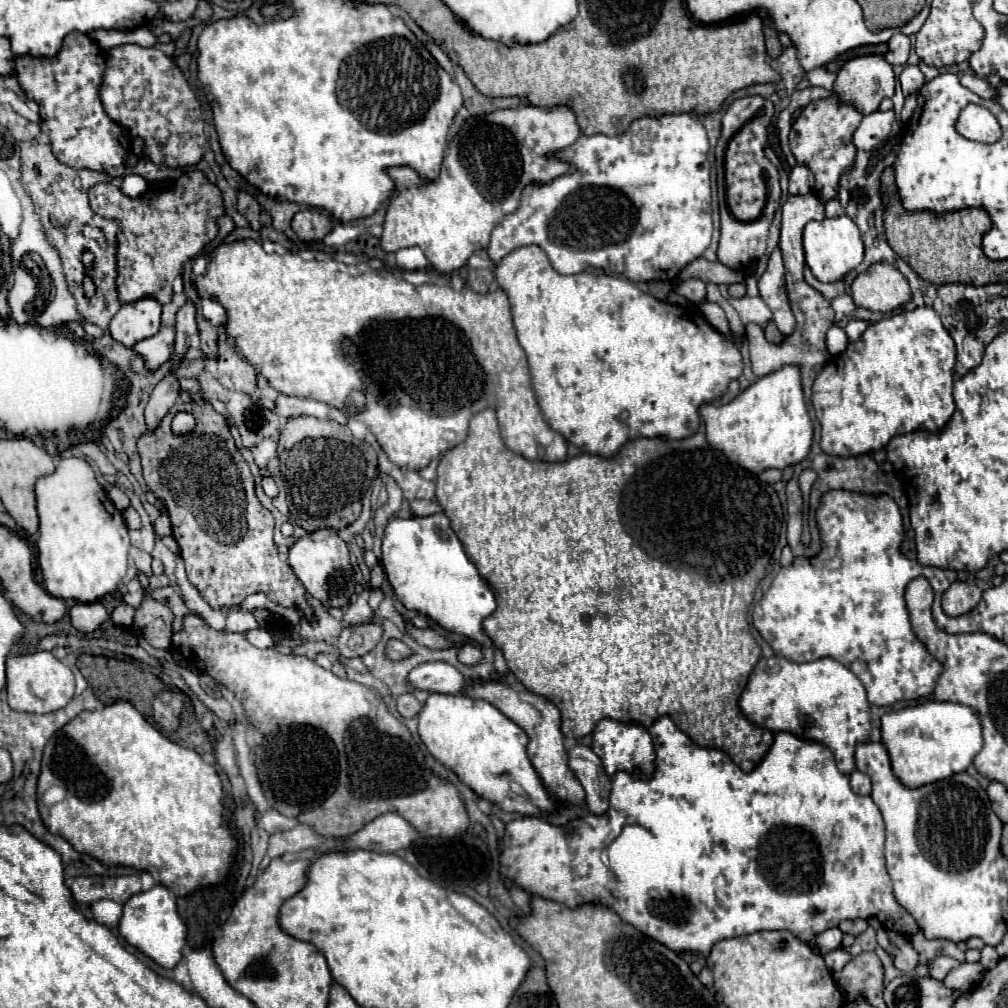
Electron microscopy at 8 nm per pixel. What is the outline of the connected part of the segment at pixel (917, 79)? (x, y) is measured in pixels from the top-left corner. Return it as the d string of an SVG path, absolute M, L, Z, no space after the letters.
M905 65L899 79L901 79L901 87L903 87L905 95L917 93L925 83L925 77L923 77L923 73L921 73L921 69L917 65Z

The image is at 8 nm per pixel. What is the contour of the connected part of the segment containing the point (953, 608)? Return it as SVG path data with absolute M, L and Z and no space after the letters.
M955 581L943 593L943 611L951 617L959 617L973 611L979 601L981 601L981 589L977 585Z

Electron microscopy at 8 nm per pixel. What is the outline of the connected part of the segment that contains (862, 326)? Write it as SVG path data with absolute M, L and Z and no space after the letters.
M849 321L847 323L847 327L845 327L845 333L847 333L847 337L849 337L849 341L853 343L853 341L857 341L859 337L861 337L861 333L867 329L867 321Z

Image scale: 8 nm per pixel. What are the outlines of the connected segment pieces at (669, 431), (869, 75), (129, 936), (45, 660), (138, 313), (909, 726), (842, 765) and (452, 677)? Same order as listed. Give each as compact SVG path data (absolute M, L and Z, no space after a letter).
M539 245L511 251L493 269L497 283L507 291L517 339L527 353L533 389L551 429L585 453L615 455L631 439L685 439L699 427L699 407L719 399L729 381L743 371L737 345L715 331L705 317L659 301L637 289L631 281L611 275L559 275Z
M865 55L865 57L855 57L843 65L843 69L837 73L833 95L837 95L837 99L845 105L853 105L861 115L869 115L879 109L879 103L885 97L893 95L893 89L895 89L893 67L881 55Z
M155 885L149 891L133 895L125 903L123 917L119 921L119 933L129 945L137 947L141 953L151 957L161 967L171 969L183 957L181 951L186 946L187 927L177 913L175 895L171 891L167 891L167 887L163 887L163 885Z
M47 651L7 659L7 697L9 707L27 713L51 713L63 709L75 691L75 677L67 665Z
M153 297L121 305L109 325L111 337L125 347L133 347L137 341L155 335L161 329L161 309L163 305Z
M925 701L881 717L881 741L889 751L895 775L907 787L921 787L965 771L983 747L981 719L961 703Z
M773 655L771 659L759 659L753 673L749 675L747 687L739 699L739 707L743 715L759 727L765 727L771 731L789 731L801 739L811 739L811 741L819 741L827 745L835 755L835 763L839 771L847 775L855 769L855 757L853 757L855 745L859 741L867 741L869 731L871 731L869 701L867 701L863 683L859 681L855 673L851 673L839 661L829 659L829 657L809 661L809 663L795 663L779 655Z
M421 663L409 673L409 681L415 689L425 689L429 693L463 693L467 687L467 679L449 663Z

